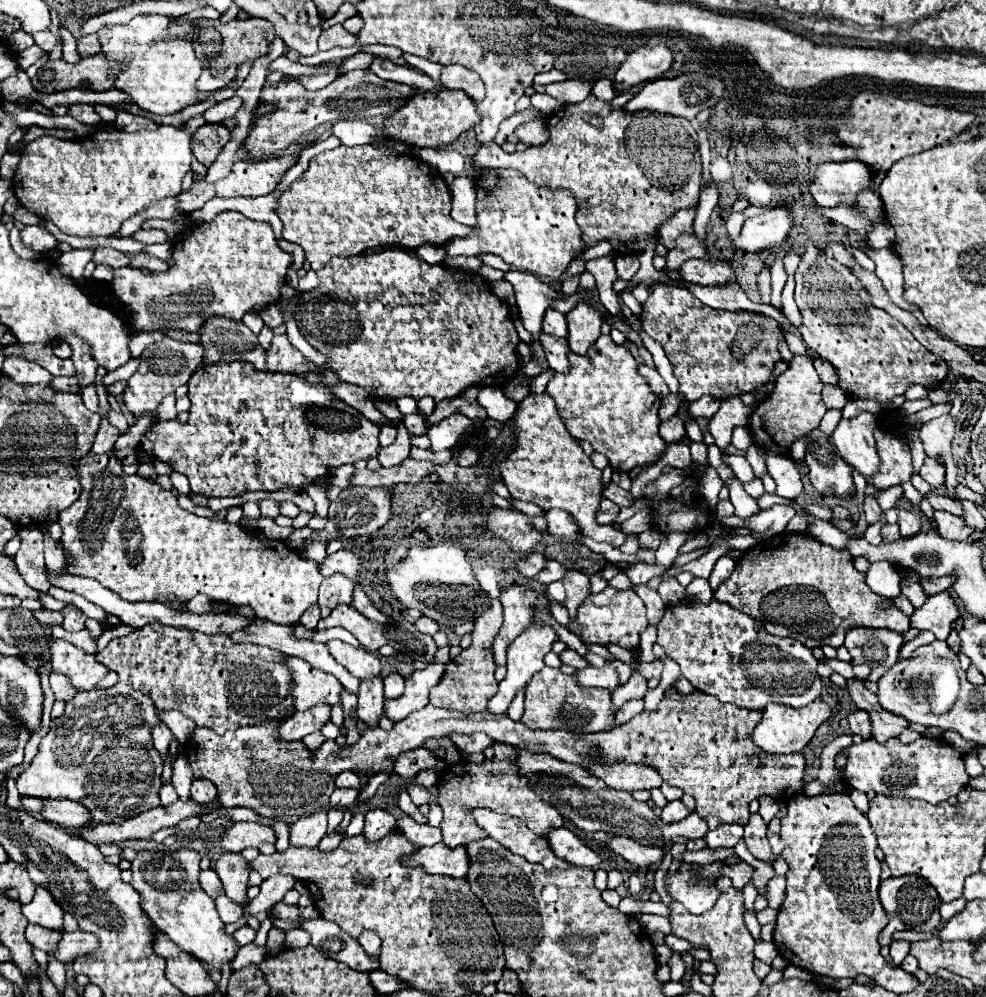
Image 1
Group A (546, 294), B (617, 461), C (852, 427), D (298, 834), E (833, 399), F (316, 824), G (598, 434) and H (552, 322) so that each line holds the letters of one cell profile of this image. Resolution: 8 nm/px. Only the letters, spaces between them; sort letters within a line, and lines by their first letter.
A
B G
C
D F
E
H

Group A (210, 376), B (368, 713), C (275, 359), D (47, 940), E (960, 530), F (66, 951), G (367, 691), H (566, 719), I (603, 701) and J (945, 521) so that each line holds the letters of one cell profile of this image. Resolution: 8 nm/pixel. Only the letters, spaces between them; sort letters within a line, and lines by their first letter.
A
B G
C
D
E J
F
H I

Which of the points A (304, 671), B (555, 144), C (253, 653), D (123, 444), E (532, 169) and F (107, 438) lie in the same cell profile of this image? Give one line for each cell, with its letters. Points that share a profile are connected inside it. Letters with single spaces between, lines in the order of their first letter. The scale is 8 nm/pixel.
A
B E
C
D
F

